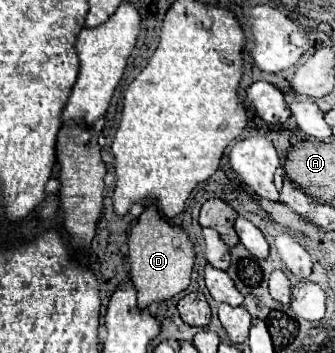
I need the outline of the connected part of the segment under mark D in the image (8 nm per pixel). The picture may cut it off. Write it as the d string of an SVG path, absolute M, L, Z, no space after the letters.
M149 204L133 224L129 236L129 260L131 260L131 282L137 288L137 302L139 308L145 308L151 302L169 300L171 296L187 290L191 270L195 264L195 248L189 234L181 226L169 224L159 214L157 206Z

